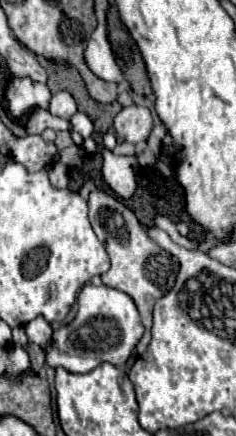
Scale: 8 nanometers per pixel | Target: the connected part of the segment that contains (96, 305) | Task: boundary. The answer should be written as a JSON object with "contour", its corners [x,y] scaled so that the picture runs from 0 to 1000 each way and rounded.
{"contour":[[[369,649],[326,681],[326,700],[335,709],[318,732],[225,764],[225,778],[191,805],[199,833],[216,842],[267,842],[301,856],[377,856],[428,833],[530,837],[614,764],[564,686],[504,663],[453,654],[403,658]]]}

